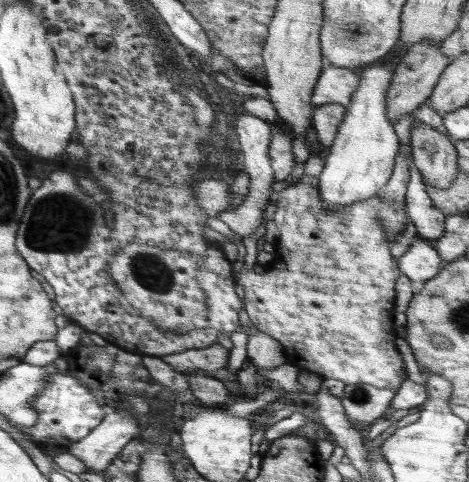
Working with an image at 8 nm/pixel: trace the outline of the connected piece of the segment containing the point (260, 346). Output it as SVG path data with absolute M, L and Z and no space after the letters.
M262 331L249 335L247 358L259 369L274 369L287 363L282 345Z

